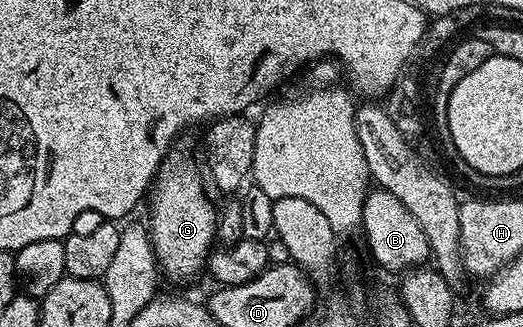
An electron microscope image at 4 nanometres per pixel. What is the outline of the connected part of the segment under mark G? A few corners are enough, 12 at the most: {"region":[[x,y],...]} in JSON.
{"region":[[168,154],[148,195],[159,268],[204,271],[219,212],[193,161]]}

